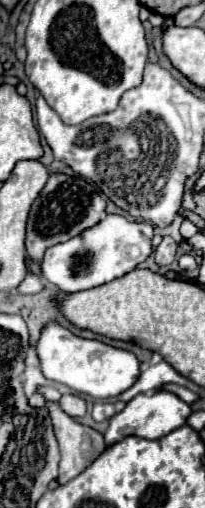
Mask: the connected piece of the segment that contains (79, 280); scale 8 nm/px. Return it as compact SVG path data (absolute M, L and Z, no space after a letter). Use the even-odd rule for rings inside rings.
M107 215L99 225L87 229L83 237L73 237L63 245L47 249L41 265L43 277L65 293L93 289L97 285L123 277L125 273L133 271L141 261L145 261L153 251L151 237L153 237L151 223L131 221L121 215Z

